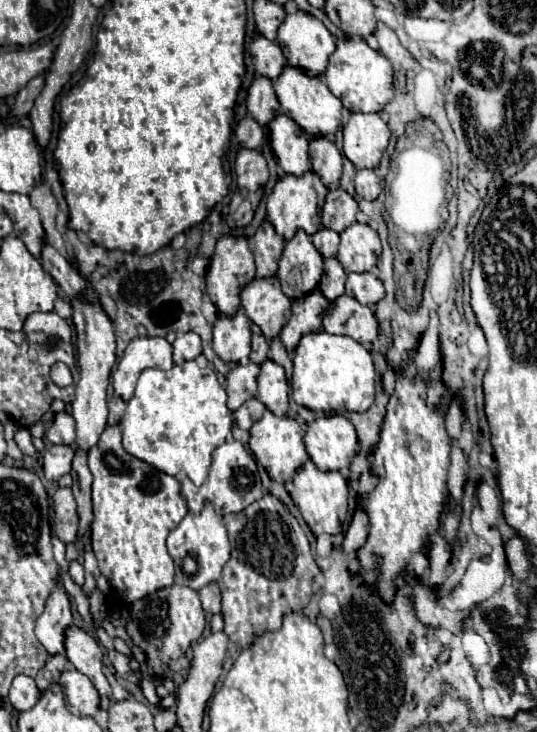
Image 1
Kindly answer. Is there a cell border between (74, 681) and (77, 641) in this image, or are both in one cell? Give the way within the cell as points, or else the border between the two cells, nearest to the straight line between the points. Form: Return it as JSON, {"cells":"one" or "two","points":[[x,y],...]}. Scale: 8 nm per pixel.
{"cells":"two","points":[[75,669],[79,670],[80,672],[82,672],[82,674],[85,674],[90,679],[90,682],[92,682],[94,688],[96,688],[101,698]]}

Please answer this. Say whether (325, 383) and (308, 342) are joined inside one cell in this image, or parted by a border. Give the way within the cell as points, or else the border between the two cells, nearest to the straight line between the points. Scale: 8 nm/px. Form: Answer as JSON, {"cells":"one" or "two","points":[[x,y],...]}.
{"cells":"one","points":[[319,375]]}

